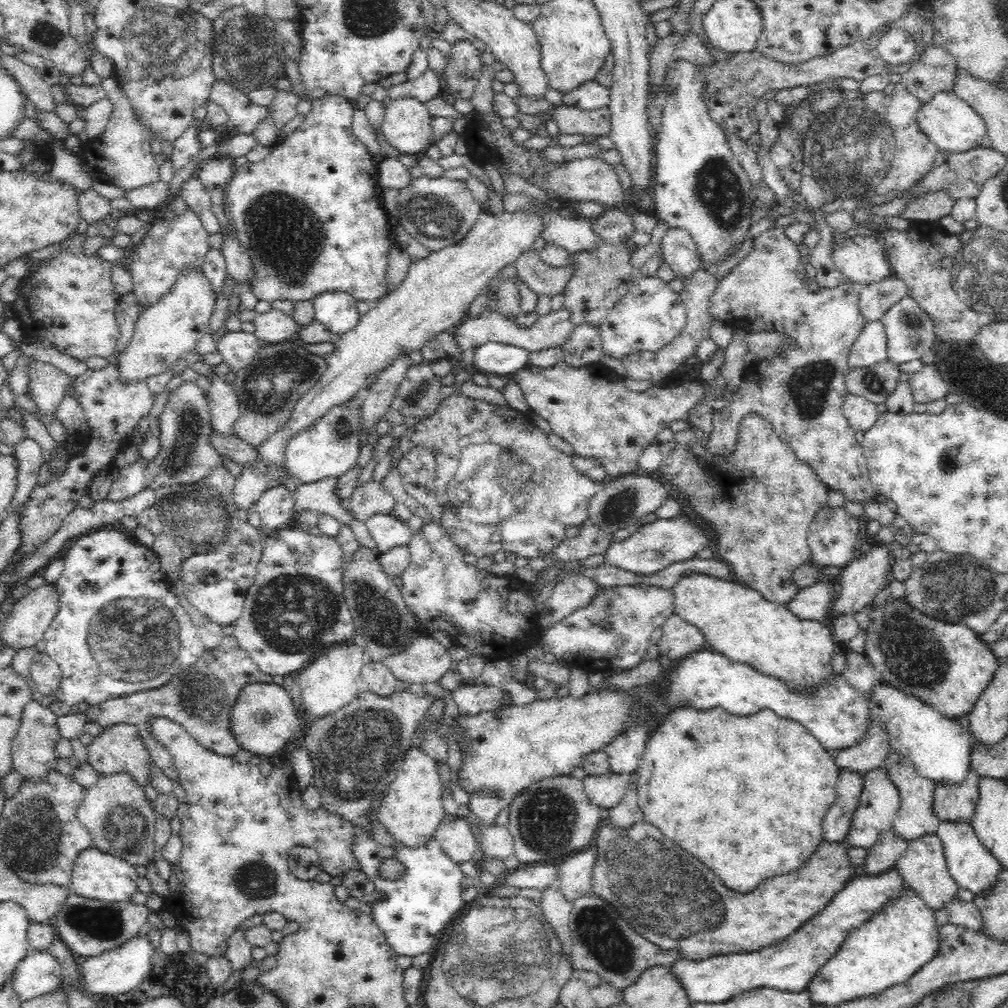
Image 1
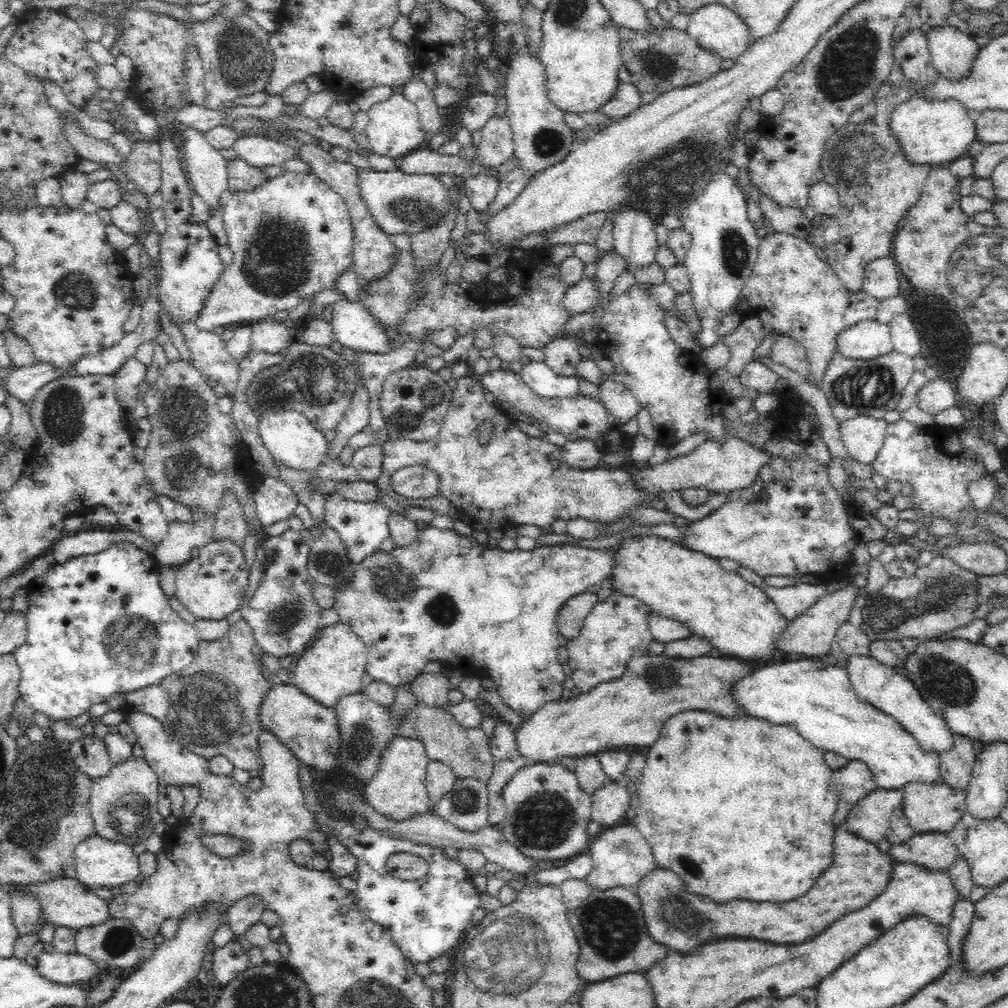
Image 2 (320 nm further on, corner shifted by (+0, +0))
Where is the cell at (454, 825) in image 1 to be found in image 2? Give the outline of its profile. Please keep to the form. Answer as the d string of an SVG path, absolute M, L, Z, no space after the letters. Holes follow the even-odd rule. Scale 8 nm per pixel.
M474 778L456 780L454 786L433 804L432 813L462 832L480 832L490 825L488 788Z

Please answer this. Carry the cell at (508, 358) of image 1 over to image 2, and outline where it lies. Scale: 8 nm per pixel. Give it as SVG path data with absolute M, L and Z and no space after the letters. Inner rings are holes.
M530 360L526 364L519 362L514 366L521 379L528 383L540 396L569 397L579 392L577 377L556 374L544 361Z

